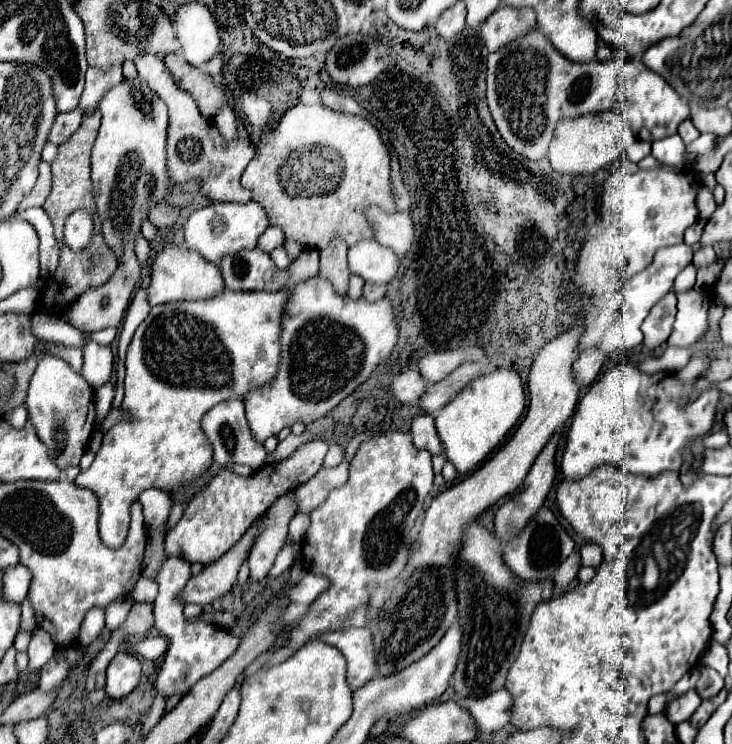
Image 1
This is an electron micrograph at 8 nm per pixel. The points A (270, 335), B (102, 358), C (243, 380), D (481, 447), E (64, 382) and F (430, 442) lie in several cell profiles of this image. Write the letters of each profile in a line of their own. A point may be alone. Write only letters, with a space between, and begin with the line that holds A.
A C
B
D
E
F

